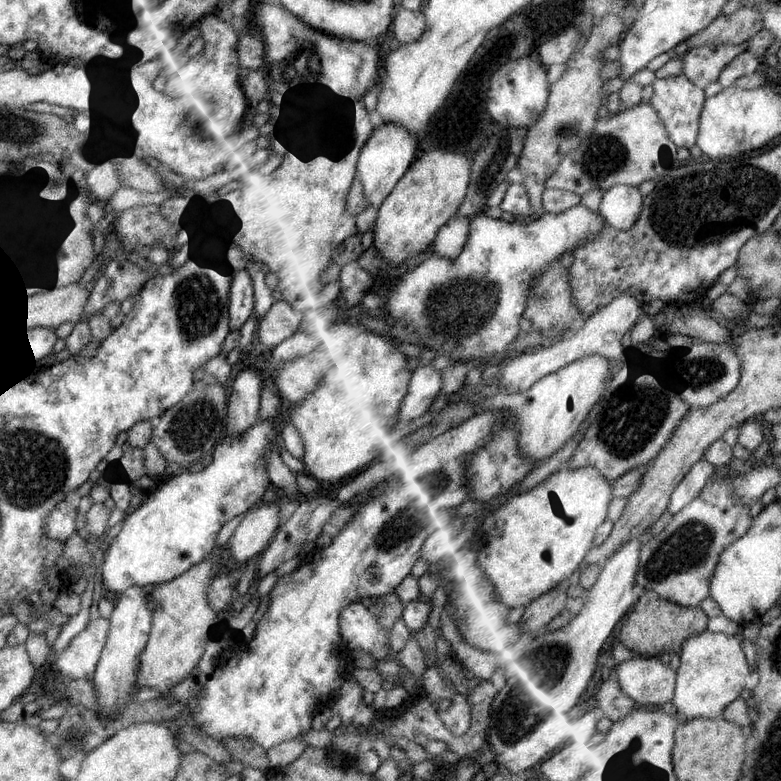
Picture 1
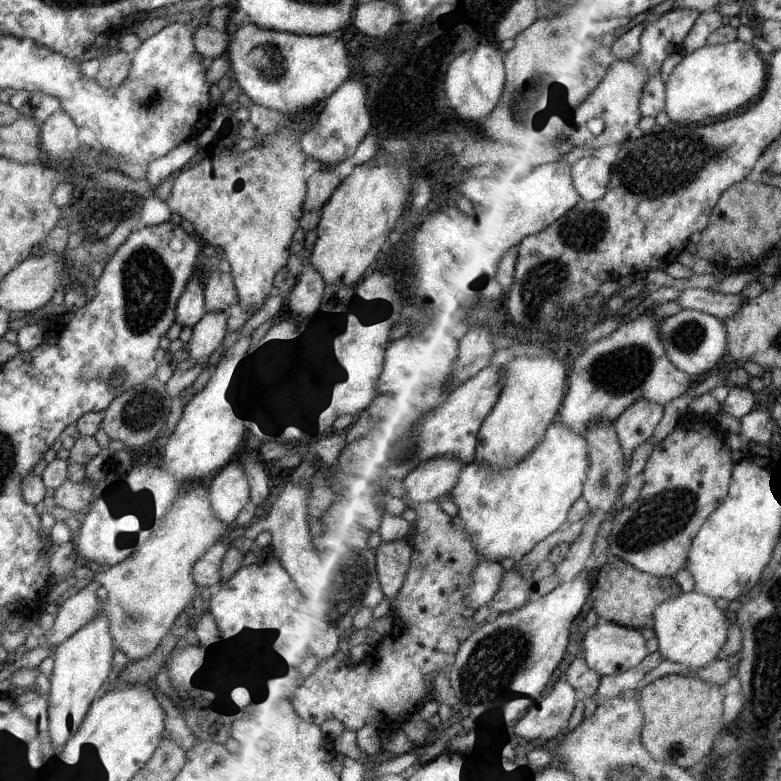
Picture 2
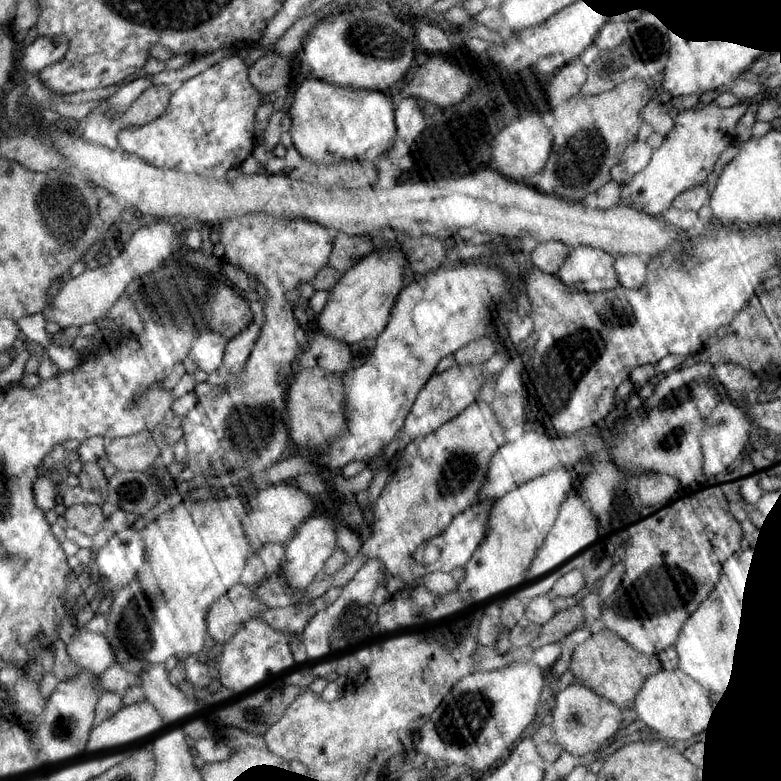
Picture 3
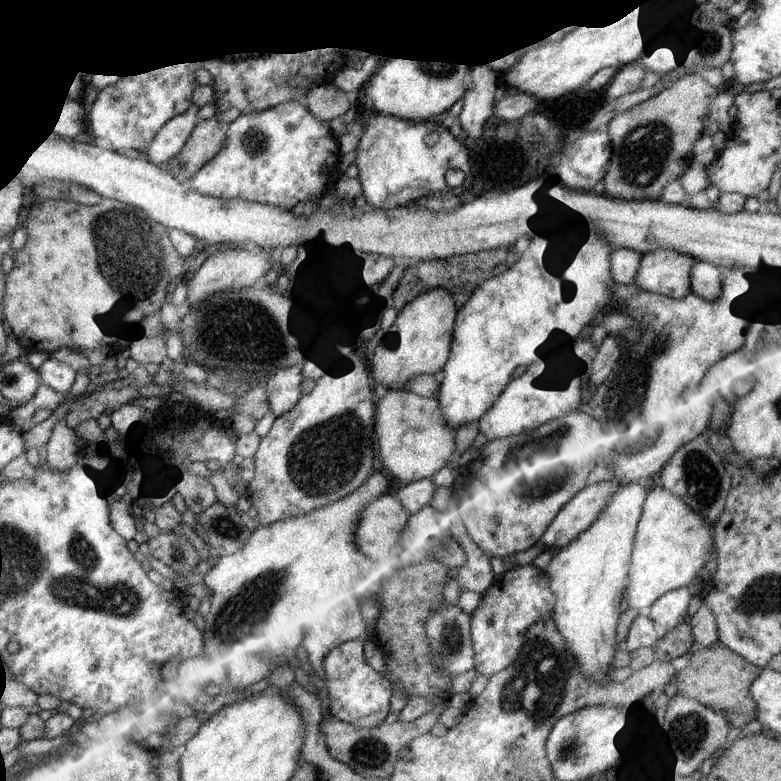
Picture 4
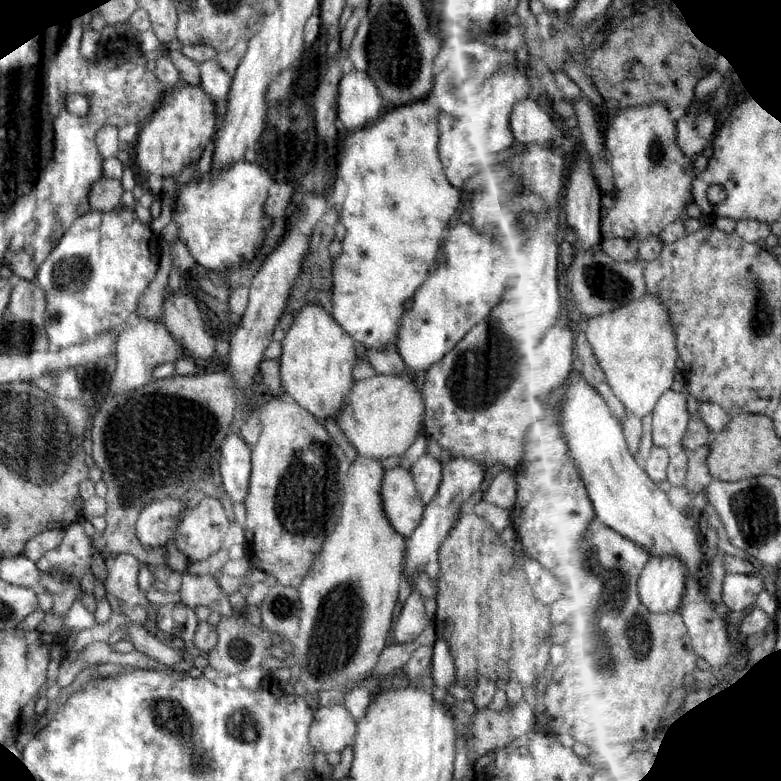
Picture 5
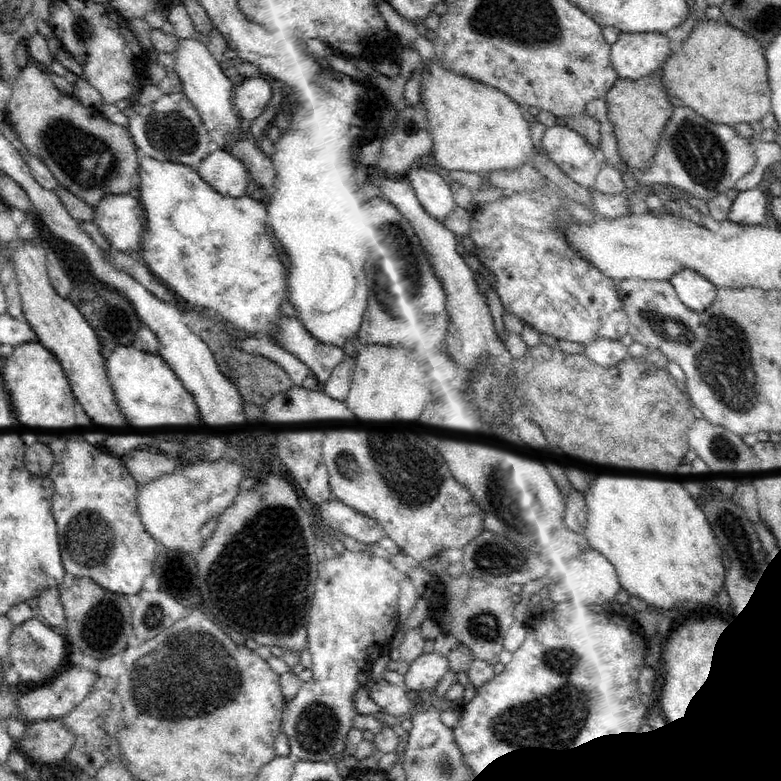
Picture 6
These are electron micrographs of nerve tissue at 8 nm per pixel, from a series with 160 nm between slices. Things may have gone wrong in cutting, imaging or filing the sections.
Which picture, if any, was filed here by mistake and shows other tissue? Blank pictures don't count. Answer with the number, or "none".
none

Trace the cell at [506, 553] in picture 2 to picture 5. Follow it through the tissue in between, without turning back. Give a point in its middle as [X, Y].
[635, 344]

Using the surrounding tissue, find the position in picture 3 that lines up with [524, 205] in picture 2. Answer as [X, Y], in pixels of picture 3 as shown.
[550, 284]

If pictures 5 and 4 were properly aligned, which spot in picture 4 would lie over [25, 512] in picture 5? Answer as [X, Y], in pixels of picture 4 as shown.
[84, 319]

